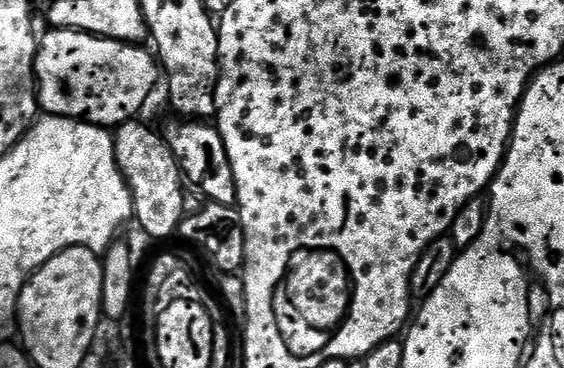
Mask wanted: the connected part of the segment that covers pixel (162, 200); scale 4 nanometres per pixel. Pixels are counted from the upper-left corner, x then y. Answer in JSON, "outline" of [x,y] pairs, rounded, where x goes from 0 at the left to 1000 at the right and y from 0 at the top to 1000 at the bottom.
{"outline":[[[246,321],[223,329],[216,342],[204,348],[199,380],[202,383],[202,427],[216,481],[227,495],[227,511],[234,527],[234,582],[239,603],[248,603],[248,617],[270,649],[298,649],[310,641],[319,625],[319,603],[326,598],[330,565],[326,565],[326,508],[330,489],[312,446],[312,429],[298,402],[296,375],[284,367],[270,345],[248,334]]]}

